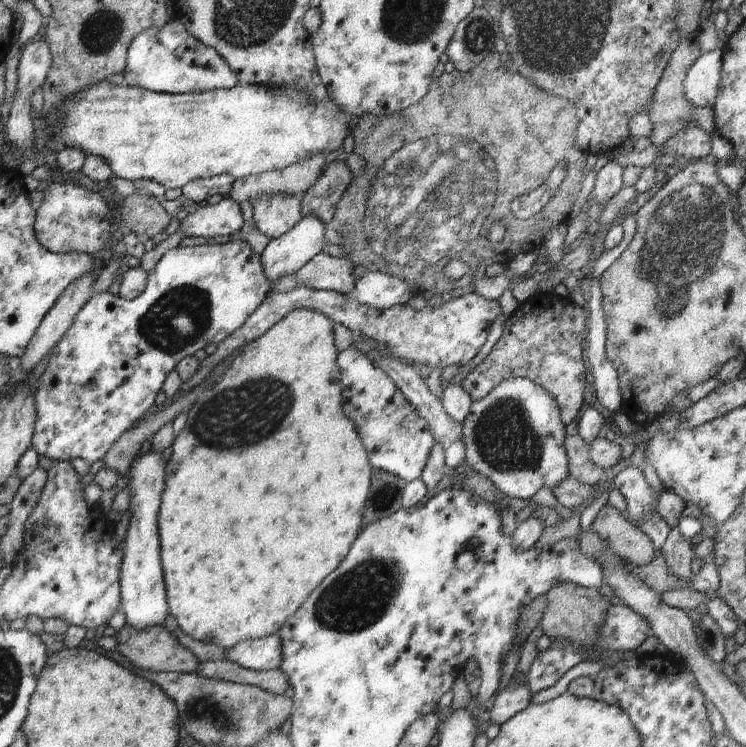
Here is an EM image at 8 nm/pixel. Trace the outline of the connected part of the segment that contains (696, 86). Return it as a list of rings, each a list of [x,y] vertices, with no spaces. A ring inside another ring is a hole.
[[[722,47],[702,53],[700,58],[689,68],[683,82],[685,99],[693,107],[712,107],[719,93],[721,68],[723,61]]]

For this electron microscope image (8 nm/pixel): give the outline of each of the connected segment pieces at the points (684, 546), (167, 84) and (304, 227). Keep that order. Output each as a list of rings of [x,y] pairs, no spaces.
[[[676,526],[671,528],[661,549],[662,557],[671,573],[688,584],[691,582],[690,563],[695,557],[695,548],[691,539],[686,538]]]
[[[177,18],[162,28],[139,32],[127,50],[124,82],[161,93],[195,93],[231,89],[239,83],[236,73],[214,48],[194,38]]]
[[[313,215],[302,217],[300,222],[278,238],[271,239],[261,254],[264,274],[272,283],[280,276],[294,274],[308,264],[327,242],[325,224]]]

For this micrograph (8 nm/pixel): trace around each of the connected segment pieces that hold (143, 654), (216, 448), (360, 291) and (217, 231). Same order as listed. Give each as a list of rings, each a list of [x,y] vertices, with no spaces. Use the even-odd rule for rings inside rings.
[[[124,625],[117,635],[117,650],[126,656],[134,665],[152,670],[153,673],[167,672],[190,673],[195,672],[197,658],[163,625],[152,625],[143,629],[135,629],[132,625]]]
[[[296,309],[290,311],[282,320],[279,320],[272,328],[269,328],[260,338],[249,342],[243,346],[243,349],[231,360],[230,368],[224,372],[212,385],[206,390],[202,390],[197,396],[196,402],[189,408],[188,417],[182,431],[175,436],[172,443],[172,457],[167,462],[167,470],[165,471],[165,489],[161,496],[161,505],[158,513],[158,532],[161,542],[161,563],[163,566],[163,577],[167,594],[167,603],[169,614],[176,619],[177,625],[188,636],[193,636],[196,640],[217,644],[223,649],[229,649],[236,646],[239,642],[248,639],[259,639],[270,635],[276,635],[280,627],[284,626],[285,620],[291,617],[297,608],[314,592],[320,583],[344,560],[348,554],[352,543],[359,535],[358,528],[362,524],[362,508],[366,504],[366,494],[370,486],[370,474],[372,474],[372,466],[367,457],[367,450],[364,448],[359,432],[356,430],[355,424],[344,414],[343,400],[341,397],[343,384],[341,381],[341,372],[337,365],[338,349],[335,345],[333,333],[333,320],[330,320],[323,312],[316,309]]]
[[[380,271],[364,272],[356,281],[353,295],[362,304],[382,310],[405,305],[415,296],[402,277]]]
[[[222,197],[216,205],[203,204],[196,212],[189,214],[179,226],[182,234],[187,236],[214,236],[236,235],[245,225],[239,203],[234,199]]]

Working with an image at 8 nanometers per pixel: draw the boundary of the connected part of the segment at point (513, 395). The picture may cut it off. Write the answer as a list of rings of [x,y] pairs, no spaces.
[[[529,378],[498,383],[483,399],[471,404],[463,422],[465,464],[489,478],[509,498],[530,500],[540,488],[552,488],[569,474],[566,427],[556,401]]]

